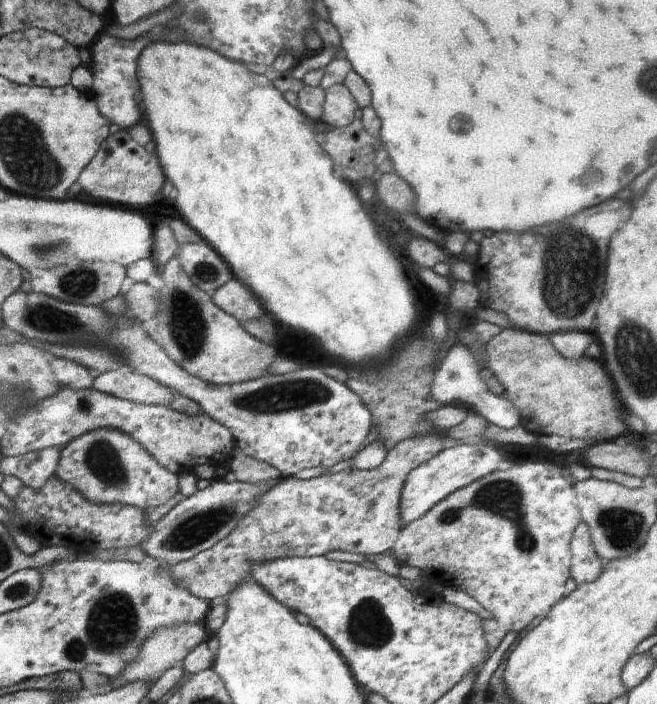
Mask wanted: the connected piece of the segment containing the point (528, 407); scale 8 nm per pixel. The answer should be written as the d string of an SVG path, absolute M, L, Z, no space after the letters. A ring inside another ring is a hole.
M516 326L502 329L499 334L485 344L488 357L486 368L501 382L509 401L520 411L521 425L531 433L539 435L557 434L564 438L582 438L582 440L612 441L630 431L620 408L620 400L614 392L610 380L610 394L608 394L608 374L600 366L600 362L582 355L571 359L562 356L550 342L546 334L529 333Z

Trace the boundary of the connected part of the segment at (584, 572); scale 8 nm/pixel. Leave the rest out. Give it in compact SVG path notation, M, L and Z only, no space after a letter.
M580 521L573 532L570 548L570 574L576 584L579 585L596 580L606 562L602 561L596 554L589 528L584 521Z

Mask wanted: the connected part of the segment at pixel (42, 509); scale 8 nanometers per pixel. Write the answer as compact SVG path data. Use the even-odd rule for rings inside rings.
M55 474L50 475L43 487L35 489L24 485L13 501L15 510L8 512L14 529L34 537L42 547L71 547L80 557L94 550L142 546L156 524L149 521L150 511L130 505L91 501Z

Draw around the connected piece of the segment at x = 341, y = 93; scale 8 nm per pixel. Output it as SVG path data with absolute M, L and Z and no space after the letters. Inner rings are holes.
M334 84L325 91L322 121L334 127L346 127L355 120L359 107L350 90L341 84Z

